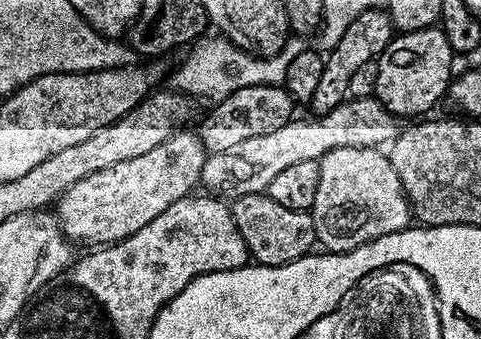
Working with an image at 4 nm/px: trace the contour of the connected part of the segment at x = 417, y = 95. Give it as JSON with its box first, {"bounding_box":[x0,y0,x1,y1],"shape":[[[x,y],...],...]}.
{"bounding_box":[376,27,455,119],"shape":[[[432,27],[394,36],[388,47],[376,58],[378,83],[376,98],[384,109],[398,119],[417,119],[433,109],[449,92],[454,76],[455,52],[449,46],[441,27]]]}

